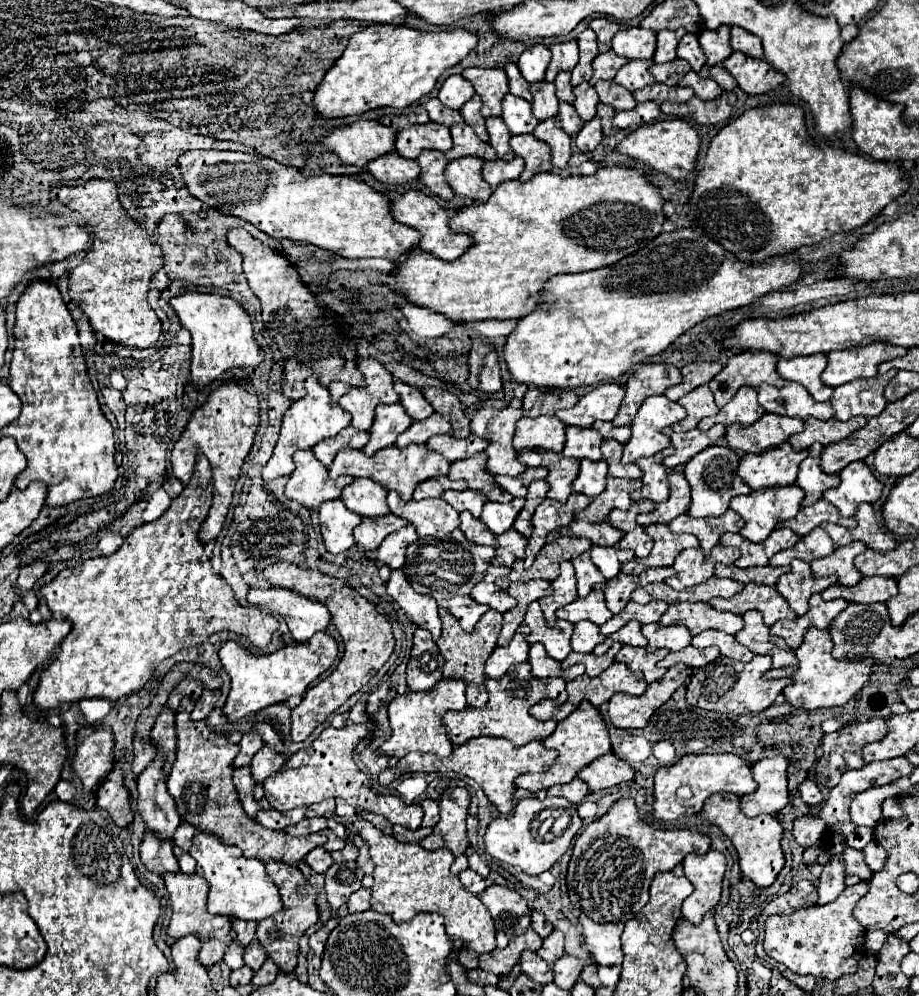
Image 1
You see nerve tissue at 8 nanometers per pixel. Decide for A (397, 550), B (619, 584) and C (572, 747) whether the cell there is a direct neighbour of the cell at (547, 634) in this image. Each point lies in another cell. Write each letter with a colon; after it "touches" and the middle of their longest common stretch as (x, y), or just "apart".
A: apart
B: apart
C: apart

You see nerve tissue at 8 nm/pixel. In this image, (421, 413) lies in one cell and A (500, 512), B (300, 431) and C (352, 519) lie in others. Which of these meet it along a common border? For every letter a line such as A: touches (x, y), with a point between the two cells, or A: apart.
A: apart
B: apart
C: apart

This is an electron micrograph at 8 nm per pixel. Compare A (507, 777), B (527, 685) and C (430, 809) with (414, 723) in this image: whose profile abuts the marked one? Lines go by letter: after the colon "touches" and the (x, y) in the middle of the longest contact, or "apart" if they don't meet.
A: touches (450, 752)
B: touches (444, 726)
C: apart

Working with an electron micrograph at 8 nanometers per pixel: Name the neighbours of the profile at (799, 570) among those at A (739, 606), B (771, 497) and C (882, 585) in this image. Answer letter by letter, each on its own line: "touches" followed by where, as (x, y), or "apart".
A: touches (786, 601)
B: apart
C: touches (827, 587)

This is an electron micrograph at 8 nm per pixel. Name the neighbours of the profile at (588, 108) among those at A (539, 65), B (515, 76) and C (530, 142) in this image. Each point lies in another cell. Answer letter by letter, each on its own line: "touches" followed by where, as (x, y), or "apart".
A: apart
B: apart
C: apart

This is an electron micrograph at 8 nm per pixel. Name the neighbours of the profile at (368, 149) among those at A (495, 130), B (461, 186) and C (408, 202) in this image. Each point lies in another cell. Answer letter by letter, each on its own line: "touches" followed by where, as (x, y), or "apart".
A: apart
B: apart
C: apart

